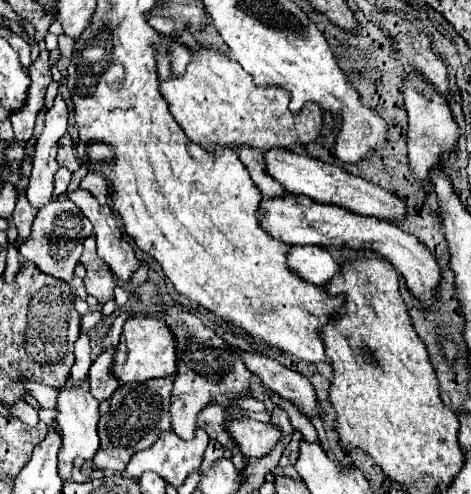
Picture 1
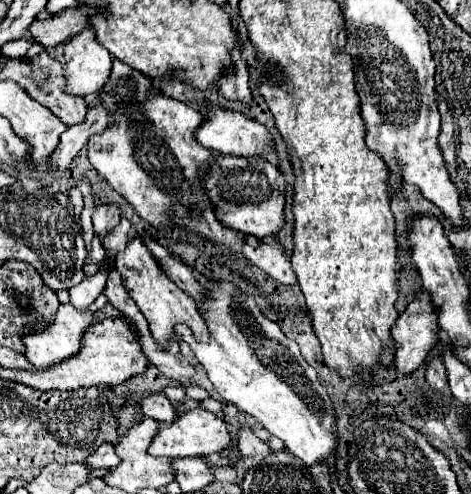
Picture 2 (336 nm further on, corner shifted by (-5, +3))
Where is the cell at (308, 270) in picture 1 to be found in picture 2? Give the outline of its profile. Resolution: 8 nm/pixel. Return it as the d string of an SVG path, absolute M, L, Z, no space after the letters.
M279 240L263 242L259 246L245 244L243 256L251 264L261 268L263 272L273 276L277 282L281 282L281 284L297 284L297 276L295 276L295 272L291 268L291 258L287 254L287 248Z

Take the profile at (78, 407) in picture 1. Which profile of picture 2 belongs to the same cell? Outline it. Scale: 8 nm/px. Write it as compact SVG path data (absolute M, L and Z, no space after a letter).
M61 304L53 326L25 338L27 360L39 370L61 364L81 352L85 330L93 324L93 314L79 312L71 304Z

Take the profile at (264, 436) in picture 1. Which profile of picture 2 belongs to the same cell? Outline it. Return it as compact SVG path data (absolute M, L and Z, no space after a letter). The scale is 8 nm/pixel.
M193 408L193 410L177 416L169 426L163 426L159 430L159 434L153 438L149 452L153 456L169 456L169 458L207 456L211 452L221 452L221 450L229 448L229 444L231 444L231 432L229 432L225 420L217 418L213 412L207 412L203 408Z

